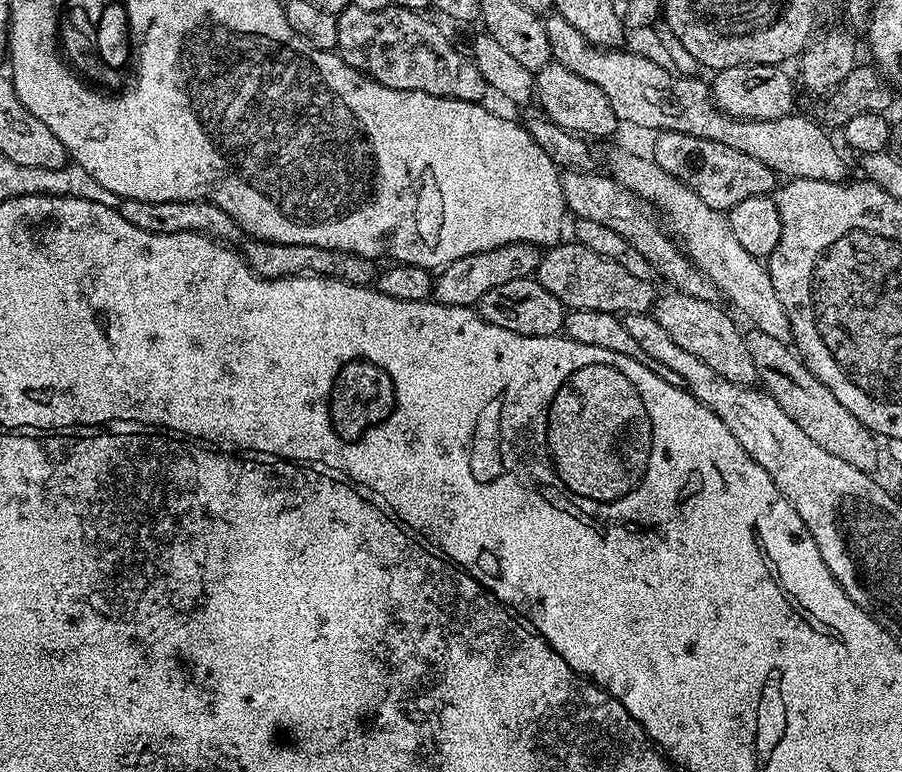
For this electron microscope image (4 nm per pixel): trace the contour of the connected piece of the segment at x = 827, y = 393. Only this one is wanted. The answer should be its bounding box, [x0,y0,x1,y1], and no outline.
[745,327,880,475]

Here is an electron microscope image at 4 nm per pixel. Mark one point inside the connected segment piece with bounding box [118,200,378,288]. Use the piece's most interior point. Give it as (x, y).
(271, 260)

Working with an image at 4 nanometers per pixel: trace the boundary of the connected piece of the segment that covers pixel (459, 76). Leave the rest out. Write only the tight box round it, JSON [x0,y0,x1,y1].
[335,3,490,104]

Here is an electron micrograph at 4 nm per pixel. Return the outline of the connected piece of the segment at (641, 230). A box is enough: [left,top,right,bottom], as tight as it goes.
[560,170,718,301]

